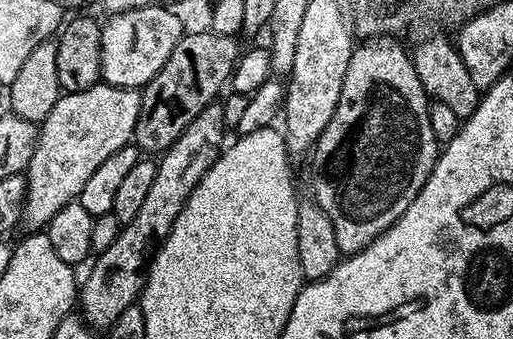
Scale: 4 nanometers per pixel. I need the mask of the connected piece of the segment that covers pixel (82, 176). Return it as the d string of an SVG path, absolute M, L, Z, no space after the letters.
M103 82L90 86L90 90L78 90L77 92L64 92L58 98L58 102L54 102L54 110L50 110L50 114L46 114L44 121L39 124L40 137L38 138L38 146L34 150L34 158L30 158L30 166L26 173L28 189L26 190L26 198L24 199L24 218L23 223L36 224L32 226L47 226L50 218L54 218L54 214L58 214L58 210L62 210L62 206L73 203L81 194L82 186L86 186L86 181L90 178L90 174L94 174L94 170L98 170L98 166L102 166L102 162L106 162L106 158L110 158L110 154L114 154L114 150L118 150L122 146L126 146L136 134L136 119L140 113L140 92L135 88L119 88L113 84L105 84Z

